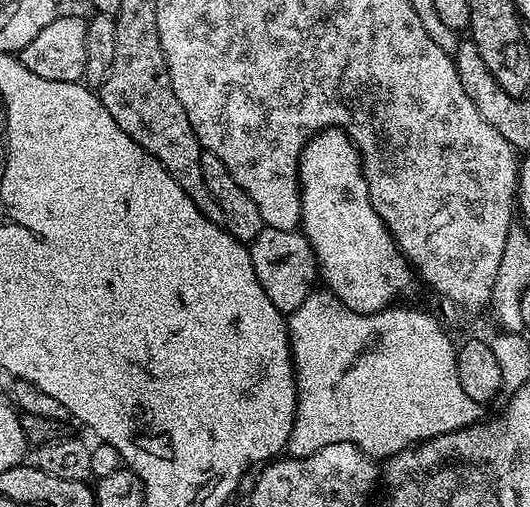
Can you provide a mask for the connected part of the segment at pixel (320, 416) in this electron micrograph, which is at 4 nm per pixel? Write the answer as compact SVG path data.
M314 290L308 295L306 302L302 302L302 306L298 306L298 310L294 310L287 317L288 341L292 347L292 366L296 373L296 417L286 449L289 457L309 456L322 450L322 446L350 442L357 444L366 456L387 458L393 456L395 452L401 452L403 448L411 448L412 445L419 444L421 440L429 440L447 432L456 432L459 428L468 428L469 425L481 419L482 405L466 395L466 390L462 390L462 381L458 378L457 345L452 344L451 338L444 333L443 326L430 313L419 312L416 308L400 307L389 306L383 308L381 312L362 314L350 310L350 306L346 306L333 292Z

